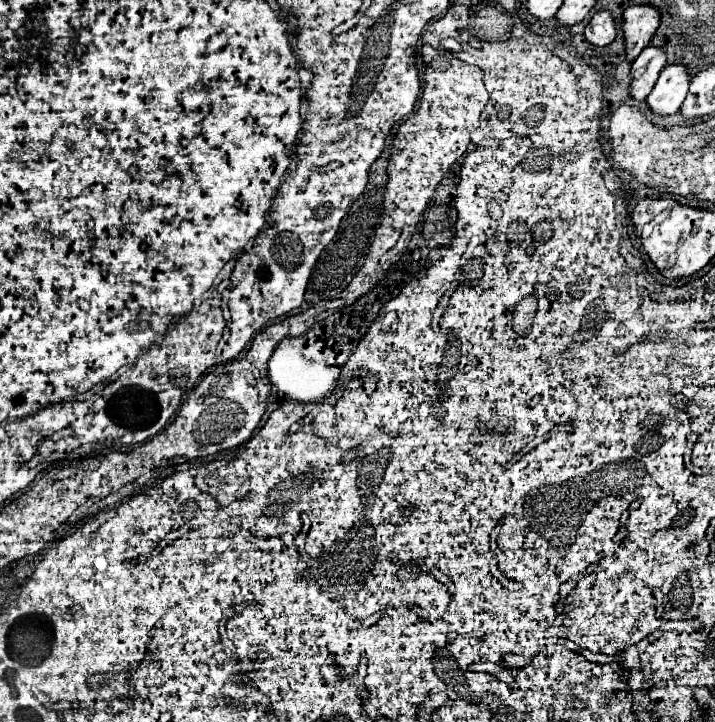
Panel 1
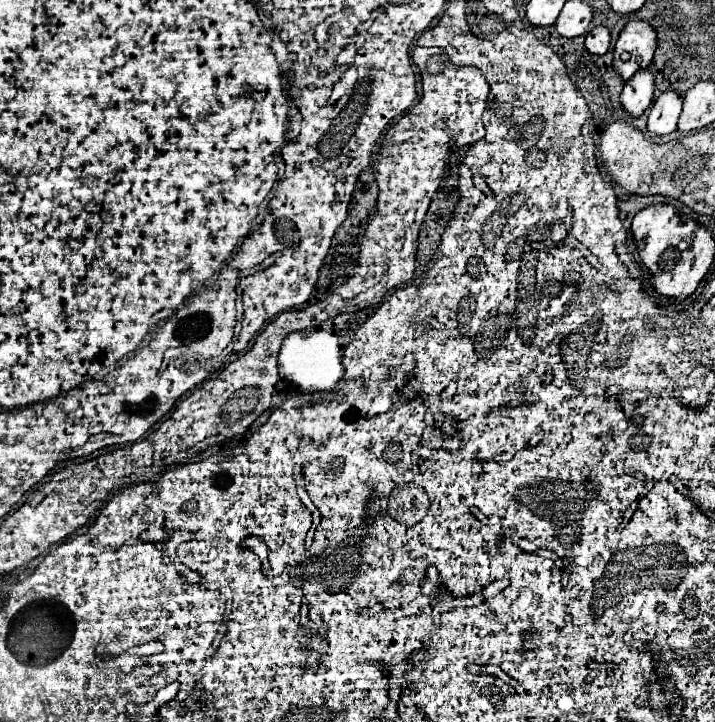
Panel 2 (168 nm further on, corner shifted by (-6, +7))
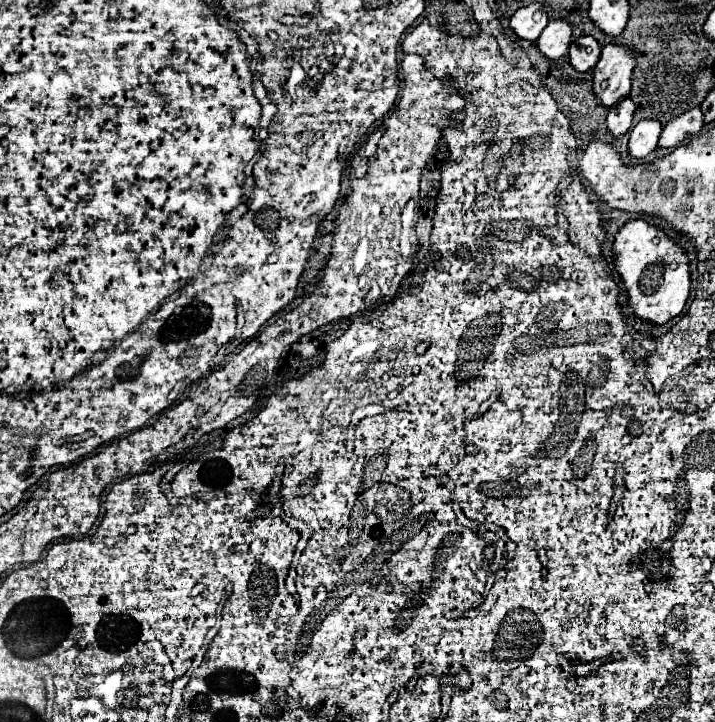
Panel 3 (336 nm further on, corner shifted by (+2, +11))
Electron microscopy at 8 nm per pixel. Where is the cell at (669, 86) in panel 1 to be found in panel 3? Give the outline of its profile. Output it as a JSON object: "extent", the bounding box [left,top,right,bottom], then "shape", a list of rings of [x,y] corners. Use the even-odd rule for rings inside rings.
{"extent":[628,121,662,159],"shape":[[[640,121],[636,127],[632,127],[630,141],[628,141],[630,157],[634,159],[648,157],[658,147],[660,131],[662,131],[662,125],[658,121]]]}

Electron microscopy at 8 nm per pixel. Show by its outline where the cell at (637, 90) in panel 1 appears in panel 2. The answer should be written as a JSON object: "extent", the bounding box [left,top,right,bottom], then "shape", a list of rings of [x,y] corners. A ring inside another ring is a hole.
{"extent":[620,67,654,117],"shape":[[[648,67],[626,81],[620,101],[632,117],[638,117],[652,103],[652,95],[654,95],[654,73]]]}

